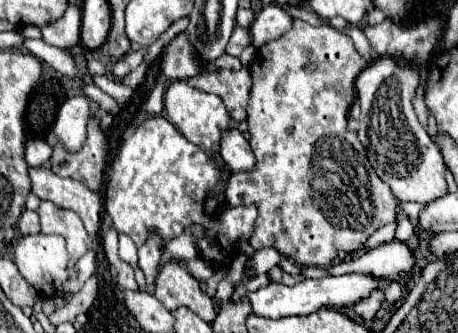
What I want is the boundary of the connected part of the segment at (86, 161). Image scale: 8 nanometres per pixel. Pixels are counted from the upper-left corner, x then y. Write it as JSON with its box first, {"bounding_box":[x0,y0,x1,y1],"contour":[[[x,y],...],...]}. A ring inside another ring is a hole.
{"bounding_box":[51,115,107,191],"contour":[[[91,115],[87,123],[87,141],[81,151],[69,151],[61,141],[53,145],[51,171],[61,177],[73,177],[83,181],[91,191],[99,191],[107,167],[107,135],[101,127],[101,119]]]}

